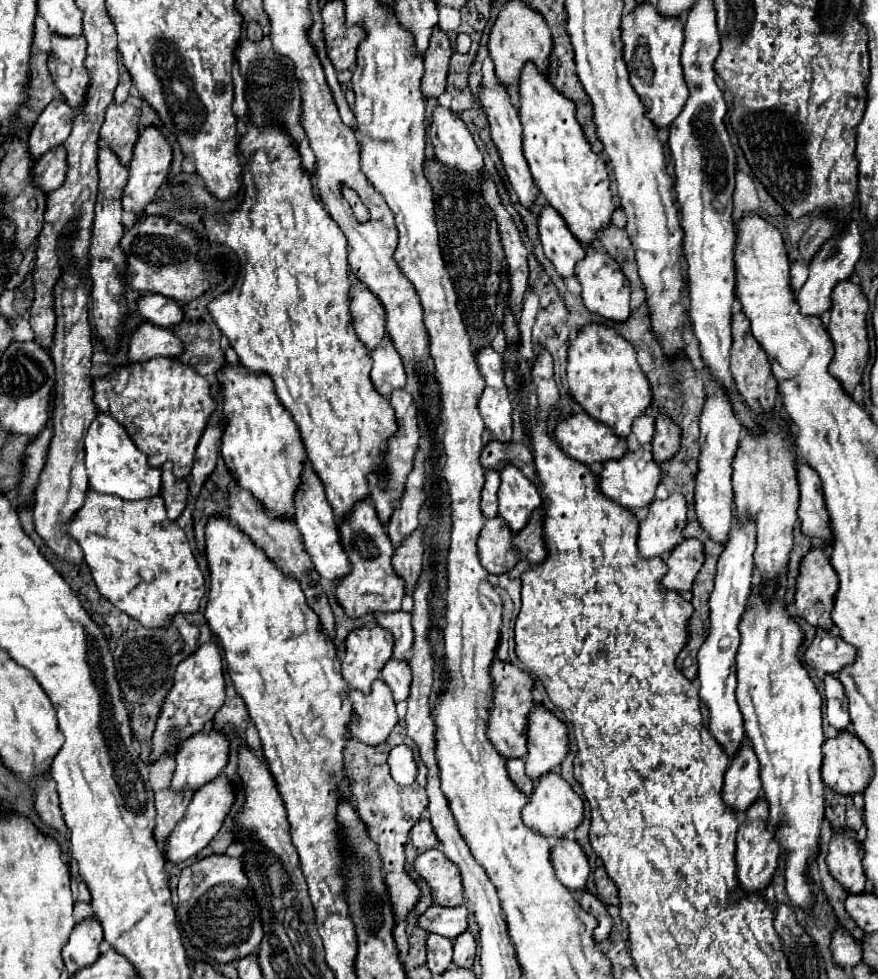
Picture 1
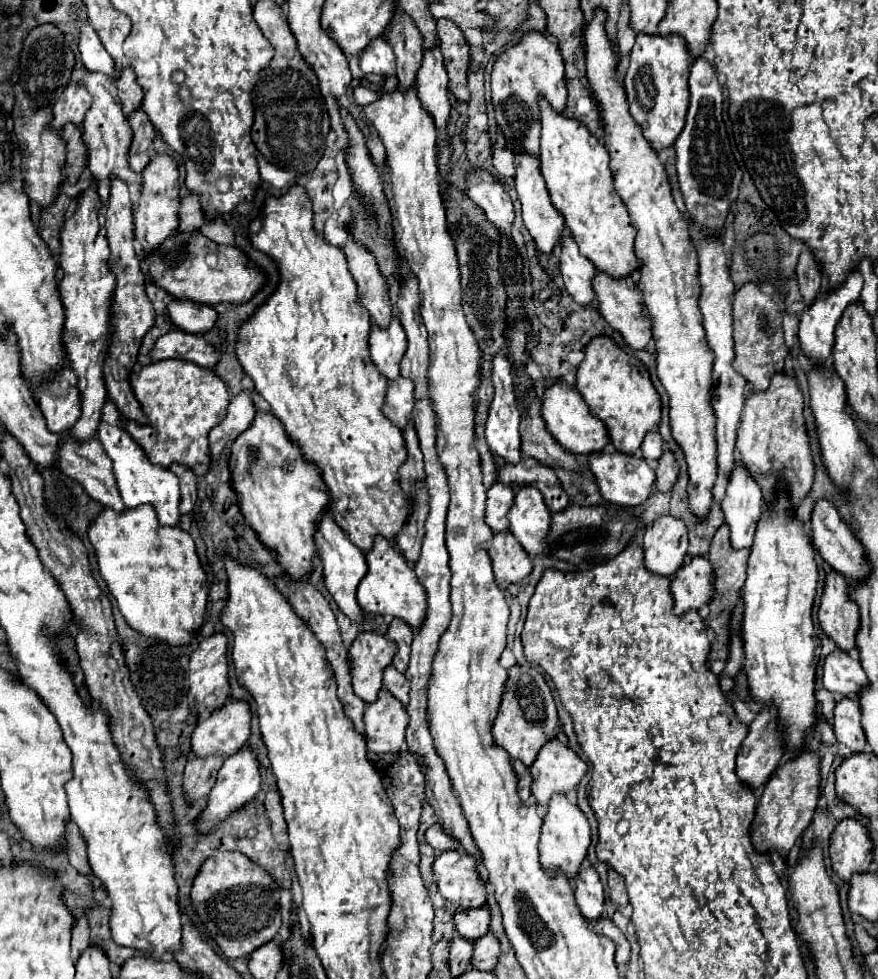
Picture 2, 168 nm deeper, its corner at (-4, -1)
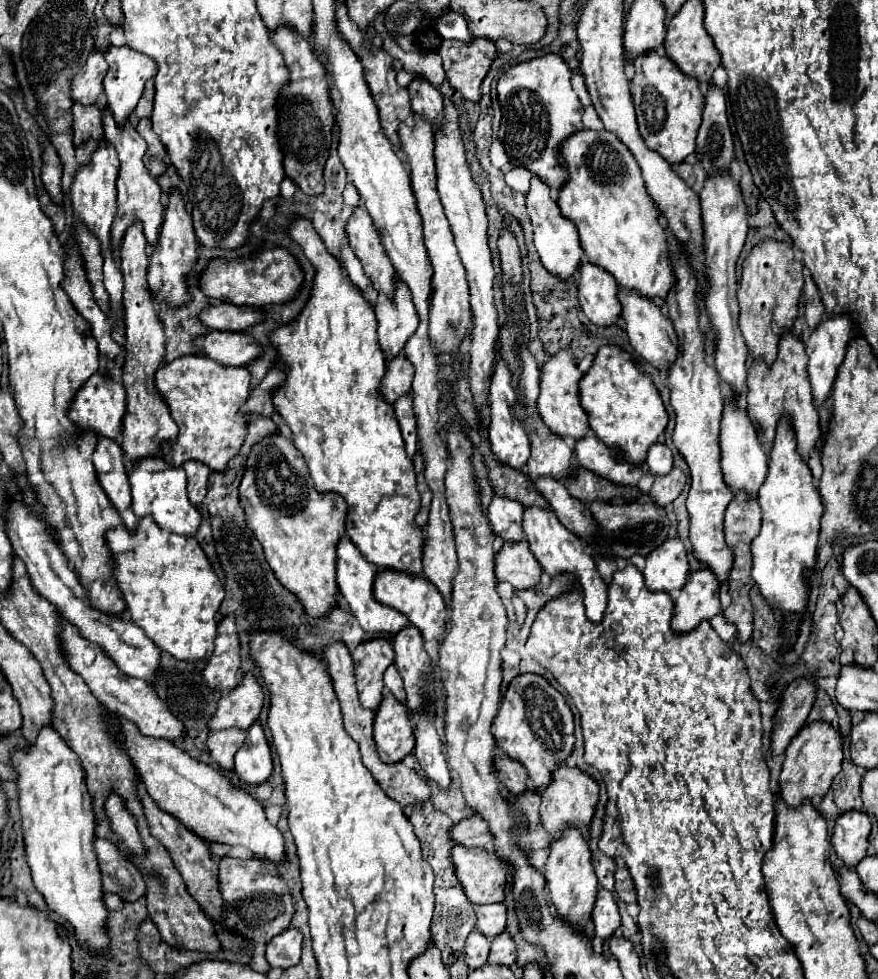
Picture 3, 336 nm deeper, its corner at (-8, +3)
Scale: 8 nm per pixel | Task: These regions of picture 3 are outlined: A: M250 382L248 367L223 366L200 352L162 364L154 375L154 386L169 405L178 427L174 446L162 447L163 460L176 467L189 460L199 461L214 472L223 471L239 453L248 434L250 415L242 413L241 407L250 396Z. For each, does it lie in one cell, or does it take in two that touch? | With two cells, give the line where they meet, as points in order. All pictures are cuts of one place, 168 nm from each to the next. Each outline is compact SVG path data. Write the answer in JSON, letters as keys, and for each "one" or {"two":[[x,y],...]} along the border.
{"A":"one"}

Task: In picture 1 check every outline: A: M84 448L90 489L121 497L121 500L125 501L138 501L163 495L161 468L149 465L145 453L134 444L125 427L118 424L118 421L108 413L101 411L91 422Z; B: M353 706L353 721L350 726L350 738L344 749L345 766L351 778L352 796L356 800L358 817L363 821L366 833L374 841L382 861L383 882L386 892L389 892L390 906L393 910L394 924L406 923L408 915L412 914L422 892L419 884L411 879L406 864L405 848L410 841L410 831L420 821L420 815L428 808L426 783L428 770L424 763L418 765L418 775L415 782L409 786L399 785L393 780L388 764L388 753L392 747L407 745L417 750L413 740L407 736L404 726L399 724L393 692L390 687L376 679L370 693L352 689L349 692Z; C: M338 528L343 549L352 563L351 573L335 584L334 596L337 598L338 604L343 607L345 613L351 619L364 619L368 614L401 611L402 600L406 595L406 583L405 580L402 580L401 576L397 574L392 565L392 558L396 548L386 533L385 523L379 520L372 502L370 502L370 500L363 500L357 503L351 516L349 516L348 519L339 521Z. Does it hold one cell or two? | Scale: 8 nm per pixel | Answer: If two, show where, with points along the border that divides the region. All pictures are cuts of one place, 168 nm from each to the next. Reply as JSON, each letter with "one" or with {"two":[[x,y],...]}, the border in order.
{"A":"one","B":{"two":[[398,723],[392,729],[387,739],[378,745],[365,744],[352,735],[350,736]]},"C":"one"}

